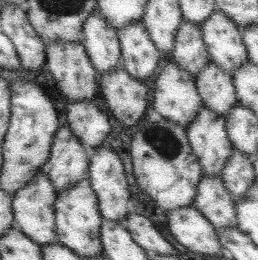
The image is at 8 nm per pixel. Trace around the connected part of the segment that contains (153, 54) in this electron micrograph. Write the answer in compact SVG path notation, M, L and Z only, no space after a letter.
M136 20L121 30L117 30L121 49L121 66L135 79L150 82L157 74L159 59L163 54L155 46L155 43L149 38L148 32L142 25L141 20Z

